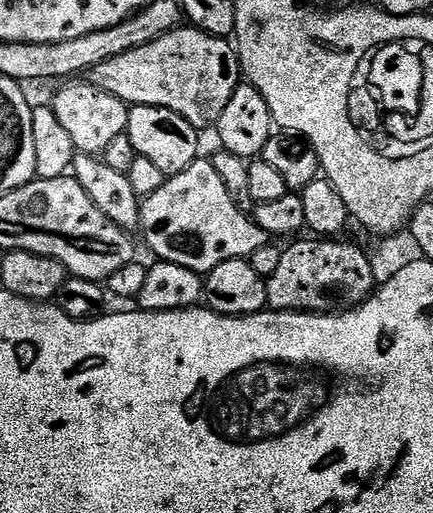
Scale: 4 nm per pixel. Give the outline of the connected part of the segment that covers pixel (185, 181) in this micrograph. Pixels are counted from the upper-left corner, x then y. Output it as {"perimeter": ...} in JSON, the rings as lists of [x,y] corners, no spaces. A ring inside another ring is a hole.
{"perimeter":[[[198,158],[187,170],[168,177],[155,194],[141,200],[141,223],[139,232],[145,235],[145,244],[154,252],[157,260],[166,260],[175,266],[187,266],[187,270],[195,270],[208,274],[219,262],[228,260],[244,260],[259,246],[270,243],[269,237],[244,208],[238,208],[231,194],[227,194],[227,186],[223,186],[223,178],[215,174],[212,159]]]}

